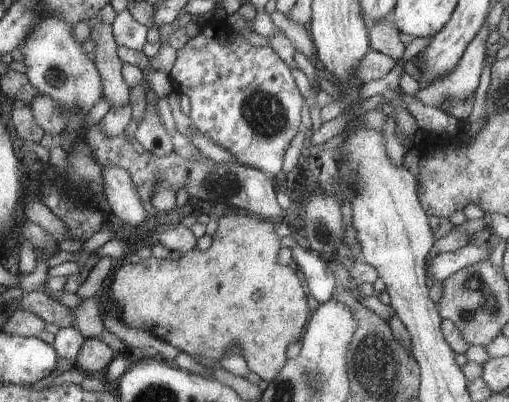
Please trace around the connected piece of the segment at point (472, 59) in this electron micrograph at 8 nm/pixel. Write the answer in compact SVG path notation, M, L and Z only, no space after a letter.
M488 22L485 23L481 32L477 33L476 38L465 50L465 54L461 56L457 68L453 68L453 72L449 72L445 78L437 78L423 86L415 94L415 98L427 106L439 106L441 109L445 102L465 102L471 96L475 96L485 70L487 36L491 32L493 30L489 31Z

